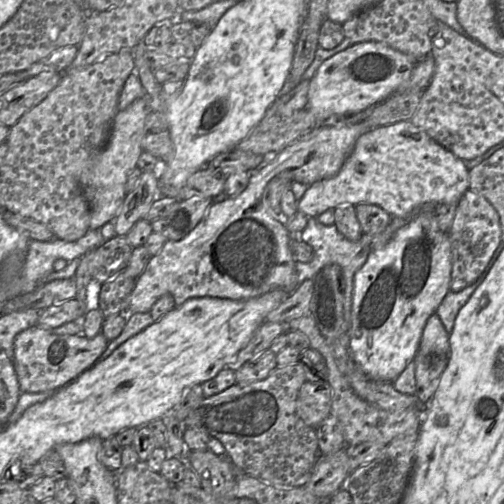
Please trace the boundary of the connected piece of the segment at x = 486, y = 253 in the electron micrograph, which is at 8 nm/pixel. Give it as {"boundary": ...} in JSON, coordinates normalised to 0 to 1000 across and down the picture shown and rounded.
{"boundary":[[[929,375],[907,403],[891,470],[897,502],[893,577],[911,579],[938,563],[954,548],[992,486],[994,448],[990,427],[956,387]]]}

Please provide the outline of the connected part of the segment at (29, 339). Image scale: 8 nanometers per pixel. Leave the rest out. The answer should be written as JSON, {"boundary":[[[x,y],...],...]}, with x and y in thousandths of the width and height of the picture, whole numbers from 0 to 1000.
{"boundary":[[[75,645],[40,659],[28,673],[24,720],[42,778],[107,778],[185,726],[216,677],[196,659],[185,671],[167,665],[113,665]]]}

